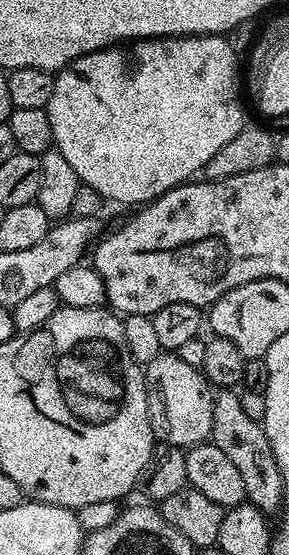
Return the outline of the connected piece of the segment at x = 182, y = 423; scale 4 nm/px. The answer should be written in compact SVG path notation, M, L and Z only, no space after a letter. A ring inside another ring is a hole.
M174 354L156 356L143 369L144 389L148 392L148 417L153 437L169 448L193 448L196 444L205 443L211 437L214 422L214 389L199 368L182 362Z

